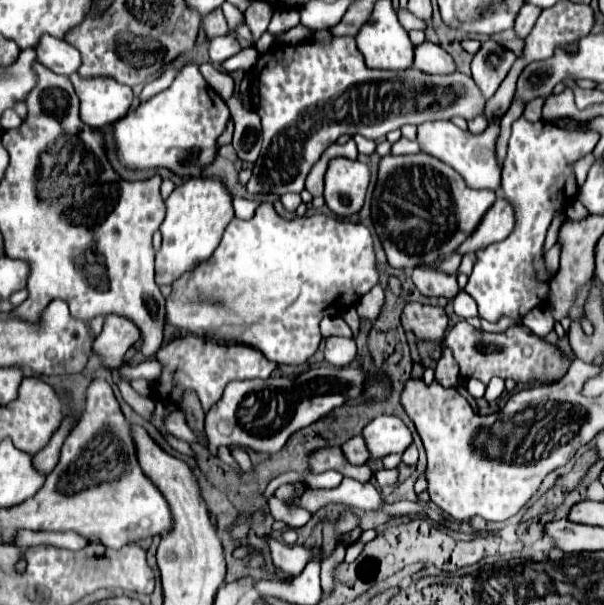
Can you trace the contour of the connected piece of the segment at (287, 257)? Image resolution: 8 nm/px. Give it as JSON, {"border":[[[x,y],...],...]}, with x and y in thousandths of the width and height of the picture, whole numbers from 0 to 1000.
{"border":[[[435,336],[419,362],[386,362],[356,418],[286,464],[286,481],[273,494],[276,534],[323,554],[416,570],[455,600],[502,603],[531,567],[528,531],[538,521],[538,507],[545,521],[568,481],[571,507],[581,507],[588,494],[624,471],[624,464],[618,395],[604,372],[536,354],[475,365],[449,336]]]}

